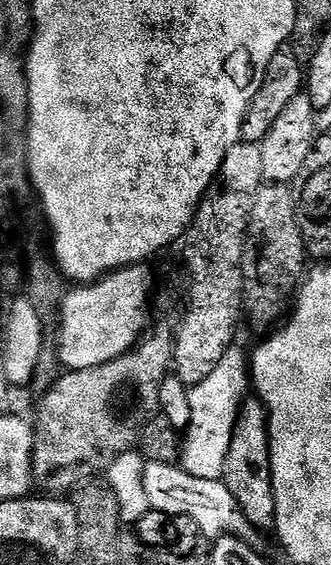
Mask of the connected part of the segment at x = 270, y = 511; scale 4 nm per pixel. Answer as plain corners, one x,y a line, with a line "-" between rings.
248,397
240,404
240,412
230,437
230,453
226,453
226,465
222,482
238,501
246,521
261,533
271,532
276,525
276,498
272,484
272,458
268,436
268,411
259,398

